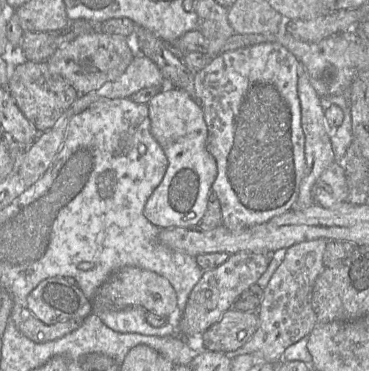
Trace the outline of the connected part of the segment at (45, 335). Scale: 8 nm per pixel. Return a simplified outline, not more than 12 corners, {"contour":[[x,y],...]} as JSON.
{"contour":[[27,307],[17,328],[31,341],[57,340],[82,325],[74,318],[46,325]]}

